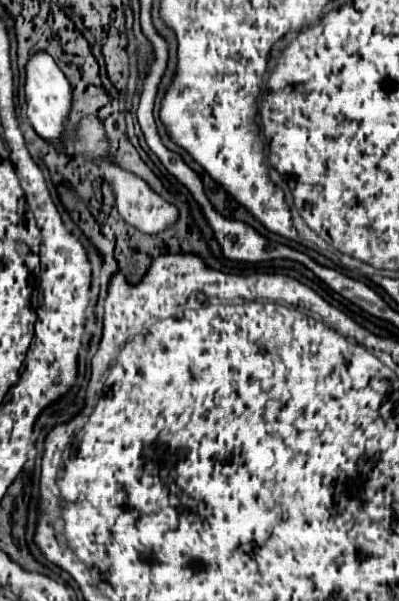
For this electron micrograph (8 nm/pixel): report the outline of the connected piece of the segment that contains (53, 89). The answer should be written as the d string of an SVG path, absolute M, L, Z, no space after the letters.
M35 51L25 65L25 97L27 97L27 117L33 129L37 131L37 135L55 143L59 149L59 137L63 135L63 121L71 107L71 85L47 51Z

